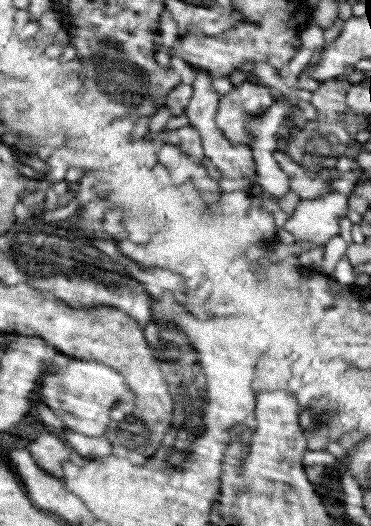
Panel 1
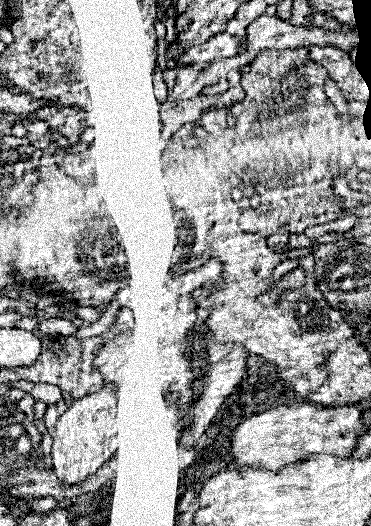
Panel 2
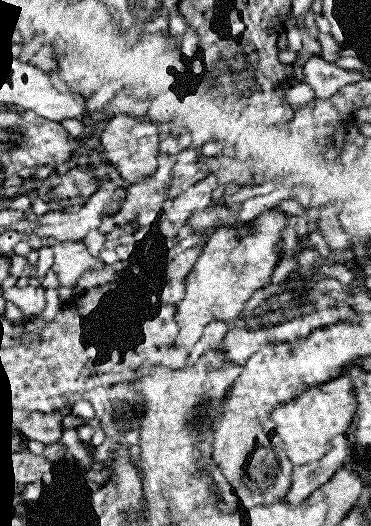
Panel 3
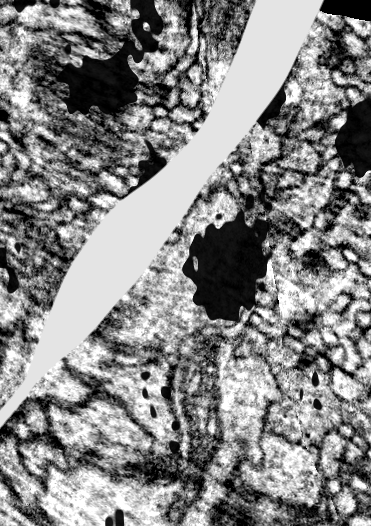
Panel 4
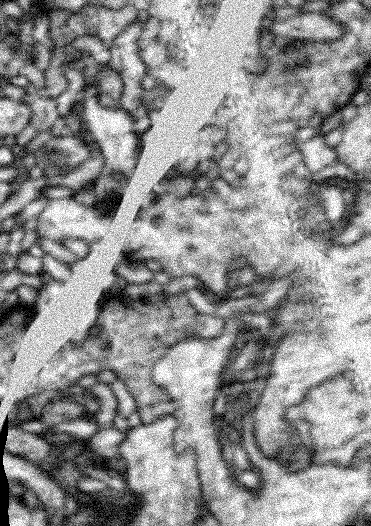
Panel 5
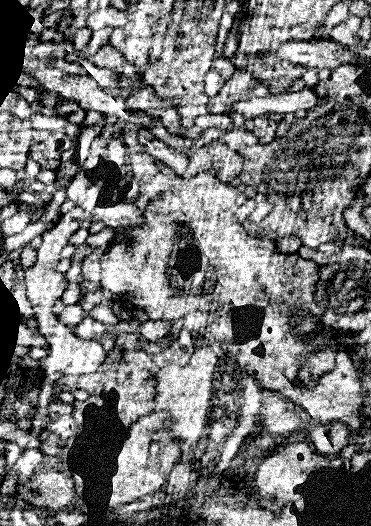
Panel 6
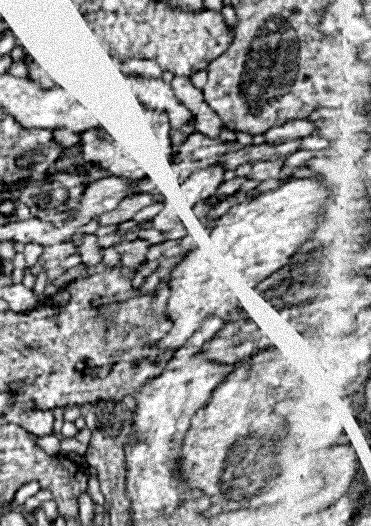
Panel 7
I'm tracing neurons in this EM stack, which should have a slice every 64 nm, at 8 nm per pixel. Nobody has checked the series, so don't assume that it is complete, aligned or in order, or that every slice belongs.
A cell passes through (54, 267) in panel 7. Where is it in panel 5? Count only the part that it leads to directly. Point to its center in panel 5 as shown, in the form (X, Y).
(236, 224)

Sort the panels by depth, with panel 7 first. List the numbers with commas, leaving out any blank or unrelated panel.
7, 3, 1, 5, 4, 6, 2

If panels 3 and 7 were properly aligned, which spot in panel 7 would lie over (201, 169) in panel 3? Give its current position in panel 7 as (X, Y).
(210, 152)

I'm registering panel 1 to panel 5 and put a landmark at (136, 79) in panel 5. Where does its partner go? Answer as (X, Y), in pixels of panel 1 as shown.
(197, 110)

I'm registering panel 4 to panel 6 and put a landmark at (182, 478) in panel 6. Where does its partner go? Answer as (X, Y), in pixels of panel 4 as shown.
(218, 457)

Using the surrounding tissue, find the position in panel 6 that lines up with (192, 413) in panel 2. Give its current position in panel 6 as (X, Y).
(211, 444)

